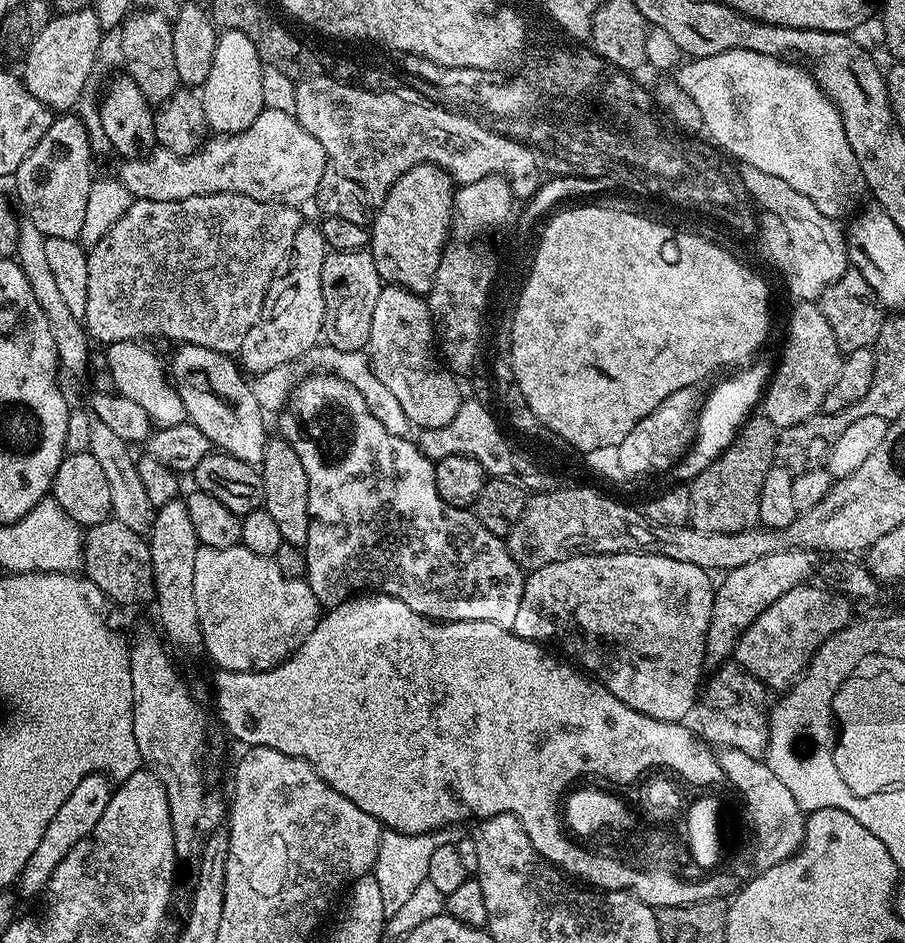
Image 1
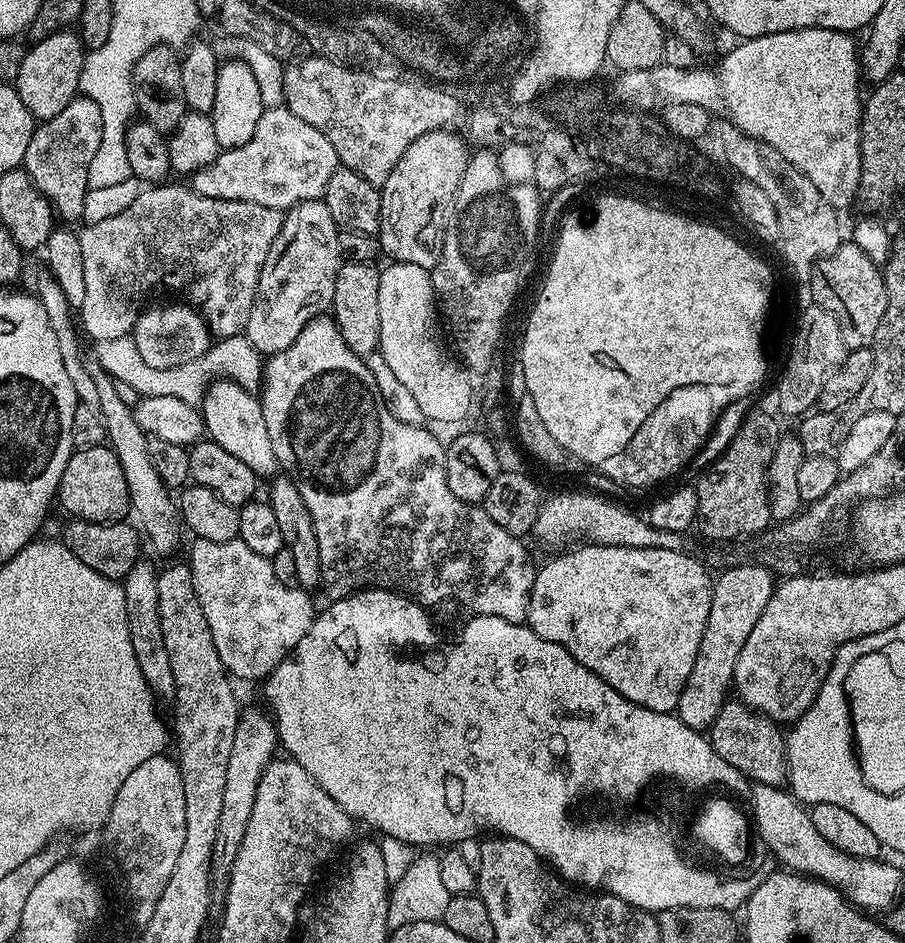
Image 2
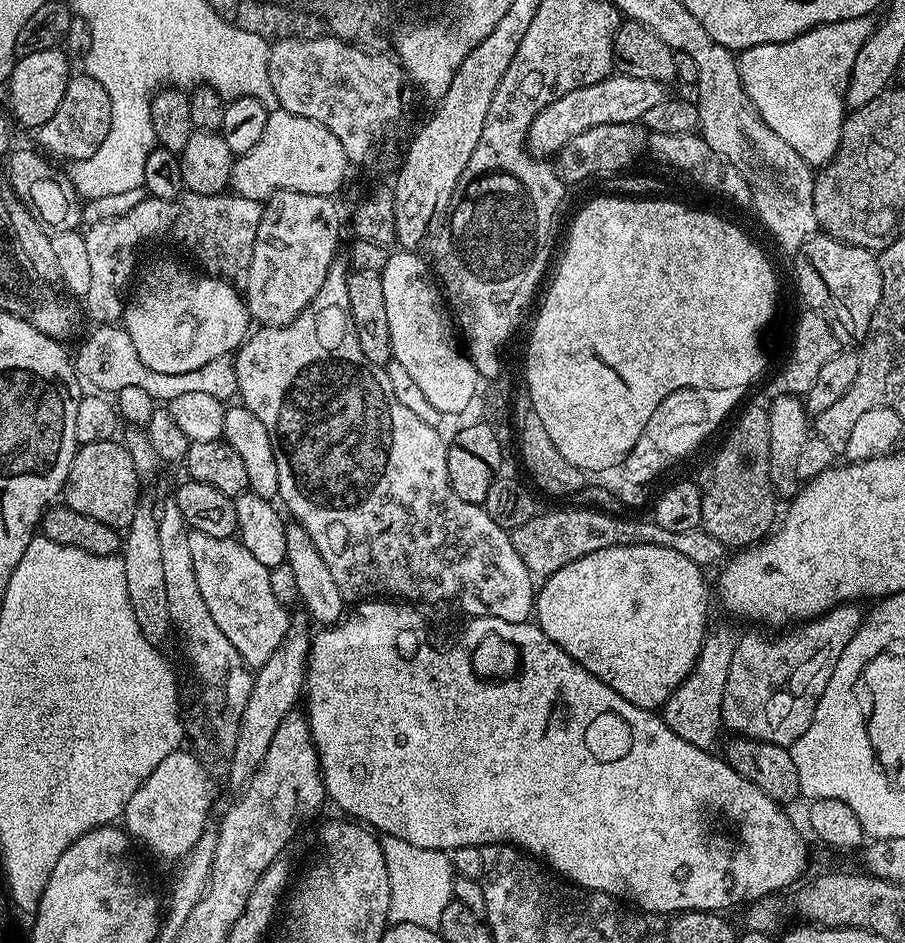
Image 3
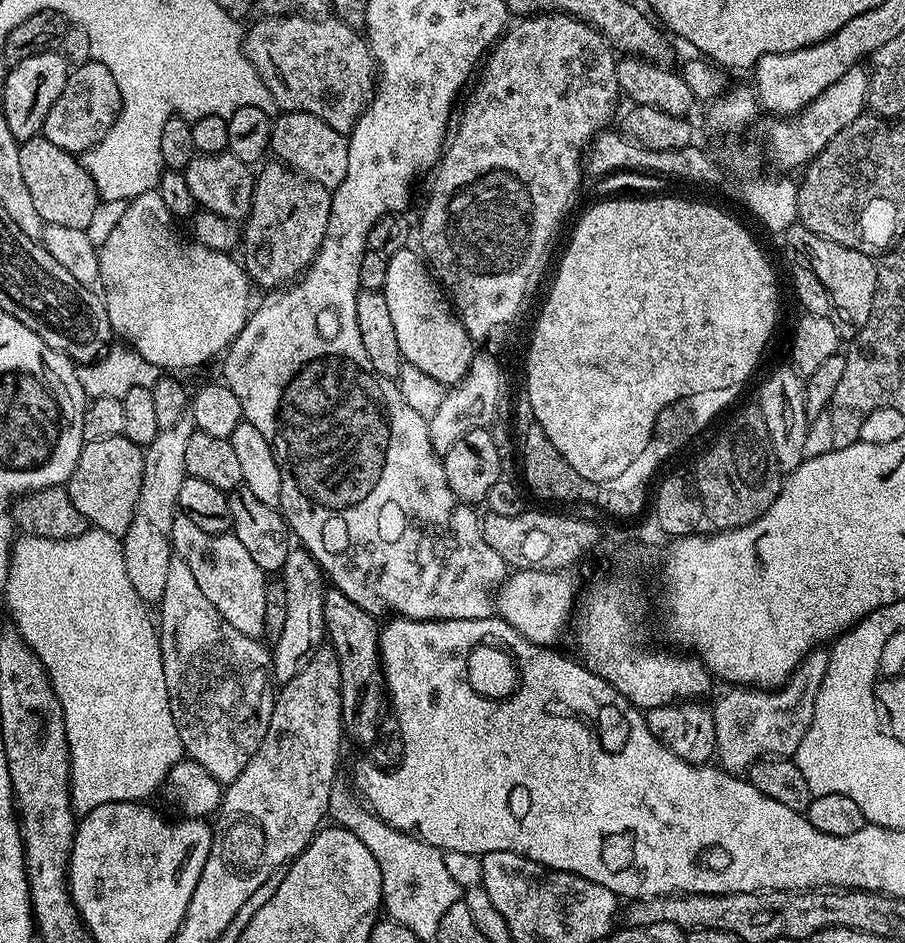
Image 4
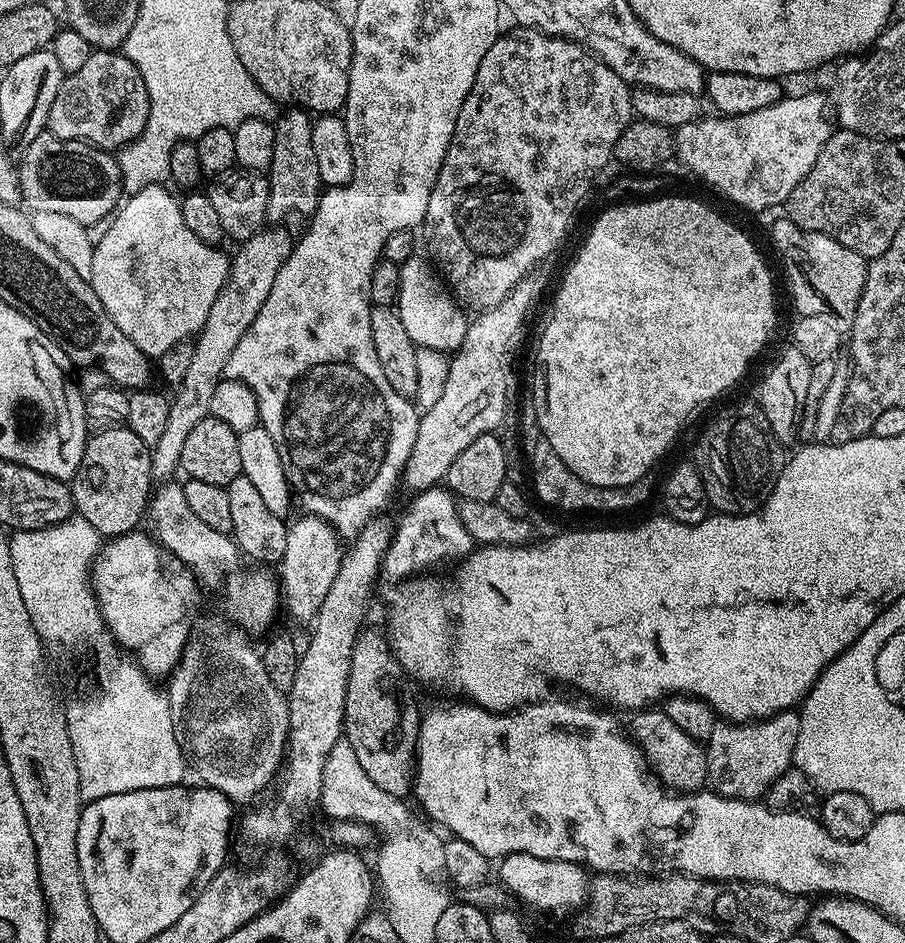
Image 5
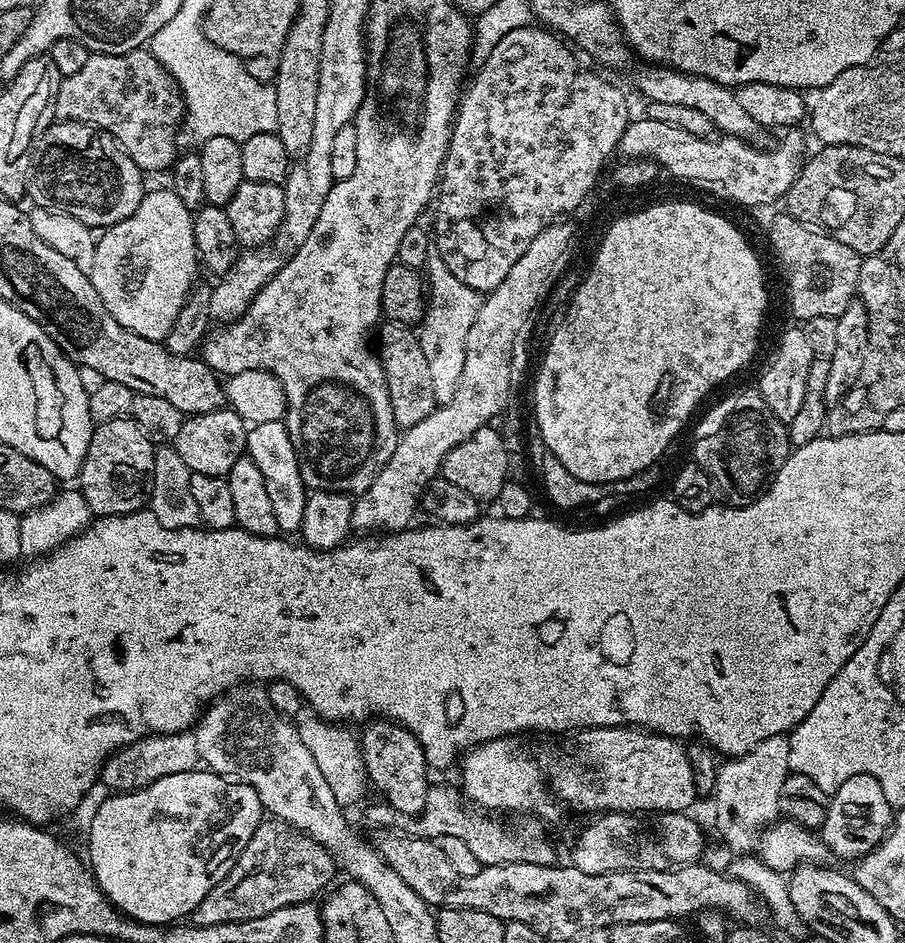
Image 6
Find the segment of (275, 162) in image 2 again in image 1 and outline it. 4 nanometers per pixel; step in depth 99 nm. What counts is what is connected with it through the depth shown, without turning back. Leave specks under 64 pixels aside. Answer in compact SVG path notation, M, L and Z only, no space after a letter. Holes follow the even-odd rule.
M266 107L260 111L258 118L254 118L254 122L246 130L213 135L205 139L197 152L192 152L188 156L176 156L173 152L156 150L151 156L144 156L140 160L124 160L121 165L118 179L125 193L137 200L174 202L182 198L233 192L246 194L246 198L254 198L262 202L293 206L304 206L307 200L309 203L315 197L318 181L330 166L326 150L322 150L318 138L308 133L297 122L293 113Z

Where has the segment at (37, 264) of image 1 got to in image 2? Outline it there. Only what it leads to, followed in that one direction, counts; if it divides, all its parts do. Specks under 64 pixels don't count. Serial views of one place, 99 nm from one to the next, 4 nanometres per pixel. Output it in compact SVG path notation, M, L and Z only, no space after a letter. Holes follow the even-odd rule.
M95 358L85 359L84 365L90 378L94 380L95 389L98 390L98 402L95 407L104 419L104 434L107 443L112 453L118 458L118 462L122 462L122 474L126 474L131 515L136 515L135 523L146 537L147 543L148 540L152 543L153 550L160 556L168 556L180 544L182 521L173 493L164 485L162 478L158 478L158 470L154 470L154 462L150 458L148 449L149 437L138 426L132 414L132 408L118 398L115 381L106 374L106 370L102 370L97 360Z

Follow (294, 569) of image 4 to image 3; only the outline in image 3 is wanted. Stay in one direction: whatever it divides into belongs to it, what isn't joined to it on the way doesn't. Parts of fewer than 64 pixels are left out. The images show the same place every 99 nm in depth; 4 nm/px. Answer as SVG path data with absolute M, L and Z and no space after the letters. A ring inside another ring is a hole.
M289 630L282 638L278 650L274 650L274 654L270 654L267 662L255 669L250 698L242 714L238 738L236 744L230 749L232 761L228 764L228 780L236 790L243 789L251 780L262 758L266 758L266 750L270 750L274 730L278 730L278 726L282 726L282 718L286 718L297 707L296 699L299 696L301 699L306 688L308 652L311 648L312 636L309 633Z

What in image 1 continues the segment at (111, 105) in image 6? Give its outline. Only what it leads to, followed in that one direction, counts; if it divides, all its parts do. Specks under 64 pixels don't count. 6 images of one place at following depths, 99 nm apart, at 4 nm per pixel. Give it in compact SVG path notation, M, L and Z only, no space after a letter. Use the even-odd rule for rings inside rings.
M60 114L53 119L50 130L42 134L38 146L22 158L22 166L18 166L14 177L19 211L24 211L26 219L34 222L45 238L79 240L86 201L90 198L90 186L94 179L92 144L88 141L87 126L72 115L76 114Z

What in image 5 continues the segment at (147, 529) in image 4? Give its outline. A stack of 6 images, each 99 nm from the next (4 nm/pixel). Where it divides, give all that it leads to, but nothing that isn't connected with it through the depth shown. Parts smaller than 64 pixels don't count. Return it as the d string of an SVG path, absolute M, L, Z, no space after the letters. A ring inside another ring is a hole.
M276 226L273 232L261 231L239 245L236 257L231 257L228 265L228 277L220 293L210 306L210 314L206 314L204 328L194 340L190 370L186 370L186 378L178 385L176 397L172 396L169 406L169 418L166 430L156 445L152 446L152 478L156 482L164 482L177 475L182 458L182 445L186 442L190 430L198 426L210 415L210 401L218 382L225 379L226 358L234 352L238 338L246 334L250 322L258 318L258 310L262 310L262 302L274 287L274 278L278 278L278 270L288 261L292 253L293 237L283 232L283 227Z

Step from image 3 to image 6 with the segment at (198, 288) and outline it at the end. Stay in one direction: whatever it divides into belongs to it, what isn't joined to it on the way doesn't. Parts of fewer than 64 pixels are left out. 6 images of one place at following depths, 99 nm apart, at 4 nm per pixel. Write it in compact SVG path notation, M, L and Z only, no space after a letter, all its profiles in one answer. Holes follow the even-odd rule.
M164 186L157 192L145 191L138 210L130 218L99 233L90 273L92 285L118 326L147 340L162 342L170 334L178 310L182 310L198 280L193 219L189 208L182 206L182 198Z

